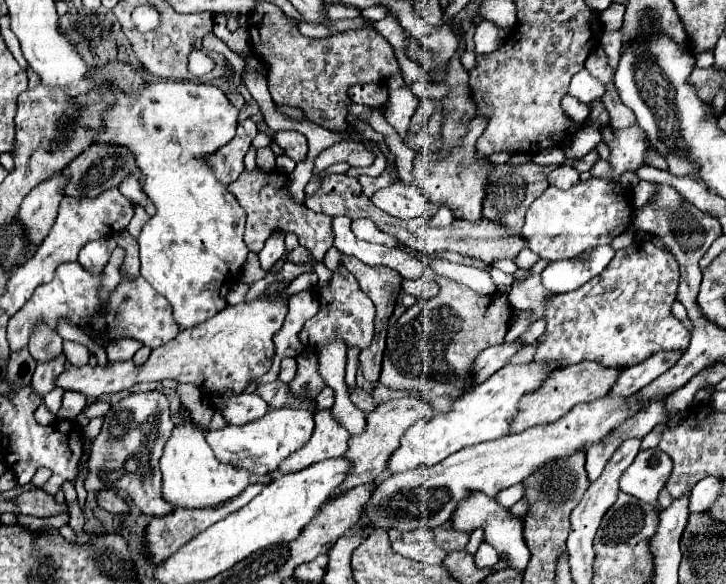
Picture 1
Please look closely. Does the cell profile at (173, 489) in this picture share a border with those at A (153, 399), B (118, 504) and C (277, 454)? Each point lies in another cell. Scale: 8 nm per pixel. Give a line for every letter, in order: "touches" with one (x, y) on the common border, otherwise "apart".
A: touches (161, 471)
B: apart
C: touches (229, 461)

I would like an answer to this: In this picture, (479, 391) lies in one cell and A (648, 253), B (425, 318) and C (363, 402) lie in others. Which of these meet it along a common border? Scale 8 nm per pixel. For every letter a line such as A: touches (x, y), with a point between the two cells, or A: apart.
A: touches (543, 363)
B: touches (453, 401)
C: apart

